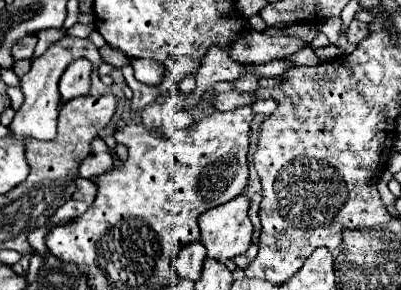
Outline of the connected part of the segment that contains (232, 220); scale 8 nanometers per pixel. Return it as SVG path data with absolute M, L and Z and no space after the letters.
M241 193L235 199L223 203L223 205L217 205L215 209L209 209L199 217L201 241L207 247L207 257L227 261L227 259L247 251L247 247L251 245L251 237L253 237L253 225L249 219L249 205L251 205L251 199L245 193Z

